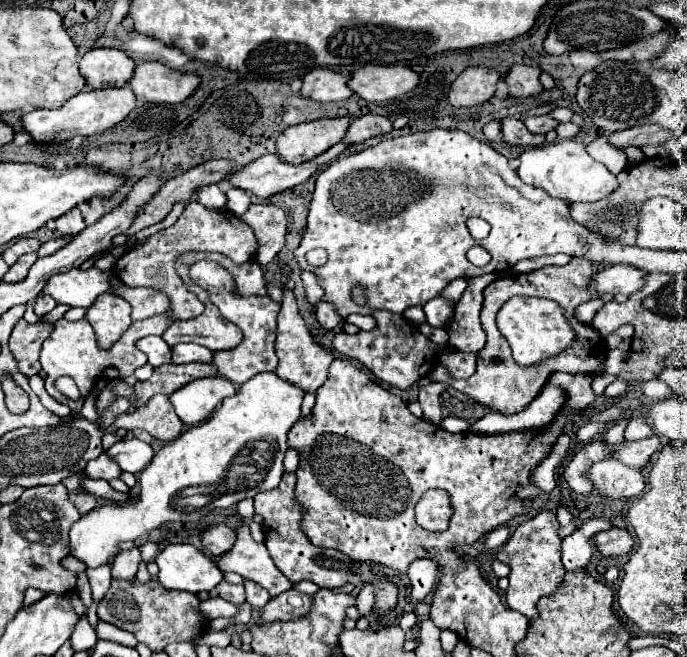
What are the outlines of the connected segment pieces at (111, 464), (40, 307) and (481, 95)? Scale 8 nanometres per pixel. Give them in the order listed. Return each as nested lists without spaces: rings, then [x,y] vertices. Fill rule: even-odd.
[[[101,454],[99,458],[87,462],[85,474],[87,474],[87,478],[93,478],[93,480],[97,480],[97,478],[113,480],[113,478],[119,478],[121,470],[119,470],[119,466],[115,464],[115,460],[111,460],[111,458],[107,458],[105,454]]]
[[[43,296],[43,298],[37,298],[37,302],[35,302],[35,314],[41,318],[43,314],[51,312],[55,306],[57,306],[57,302],[55,302],[53,298],[47,298],[47,296]]]
[[[471,66],[459,74],[449,92],[453,106],[475,106],[487,102],[495,94],[499,72],[485,66]]]

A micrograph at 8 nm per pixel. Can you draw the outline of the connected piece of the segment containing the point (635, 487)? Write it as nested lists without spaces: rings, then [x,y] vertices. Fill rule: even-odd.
[[[607,458],[603,462],[597,462],[595,466],[591,466],[589,474],[595,492],[603,498],[603,502],[625,500],[645,492],[643,472],[639,468],[631,468],[619,462],[617,458]]]

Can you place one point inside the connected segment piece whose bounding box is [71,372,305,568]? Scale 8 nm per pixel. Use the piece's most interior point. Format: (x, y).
(249, 431)

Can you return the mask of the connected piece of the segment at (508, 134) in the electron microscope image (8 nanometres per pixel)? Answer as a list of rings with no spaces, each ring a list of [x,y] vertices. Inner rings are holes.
[[[503,118],[501,120],[501,134],[505,138],[505,142],[513,144],[513,146],[541,146],[545,142],[545,136],[537,136],[531,134],[525,124],[517,118]]]

